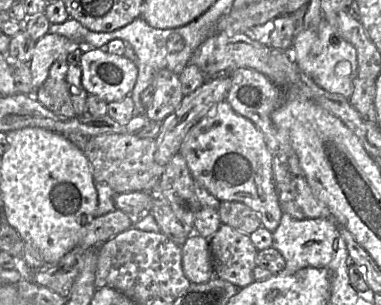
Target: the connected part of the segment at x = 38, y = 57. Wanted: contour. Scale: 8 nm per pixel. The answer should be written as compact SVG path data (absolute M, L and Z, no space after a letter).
M50 33L36 41L29 62L34 91L49 78L49 69L54 61L60 55L71 53L80 48L80 45L85 44L77 44L64 36Z

